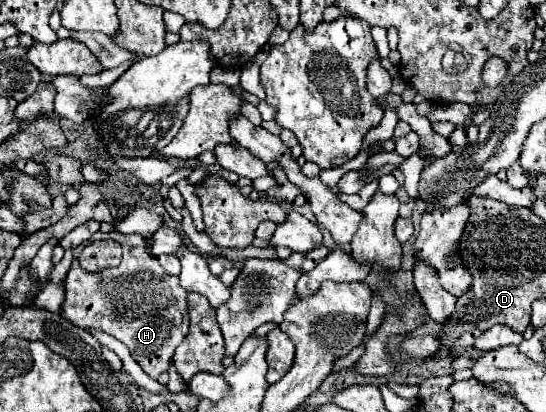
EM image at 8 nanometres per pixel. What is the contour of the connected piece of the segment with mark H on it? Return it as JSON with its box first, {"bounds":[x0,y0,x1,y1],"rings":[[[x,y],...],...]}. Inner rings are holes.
{"bounds":[60,231,188,377],"rings":[[[116,231],[118,243],[124,249],[122,261],[116,267],[108,267],[90,273],[72,261],[72,267],[64,279],[66,299],[60,315],[82,329],[102,329],[104,333],[120,339],[136,359],[136,363],[152,377],[168,369],[174,349],[188,335],[186,291],[180,287],[178,277],[168,275],[156,257],[146,249],[142,235],[124,235]],[[152,275],[152,289],[150,289]]]}

